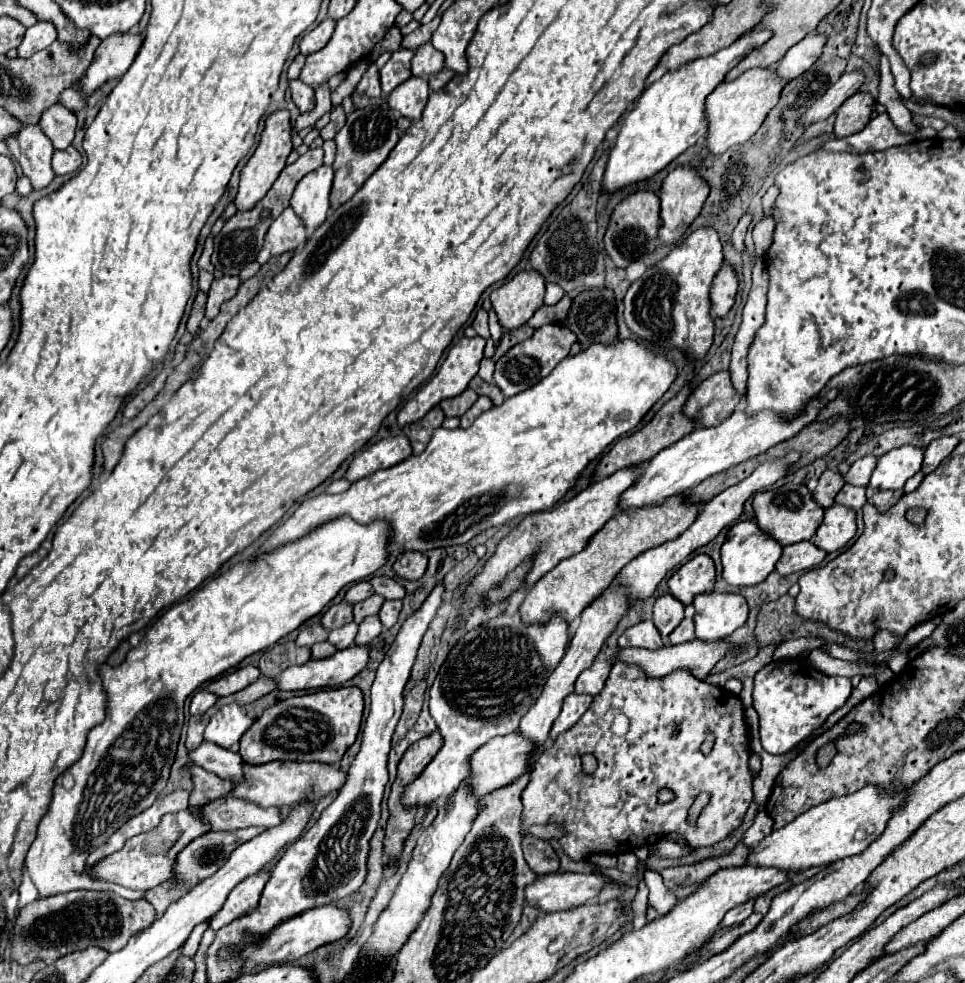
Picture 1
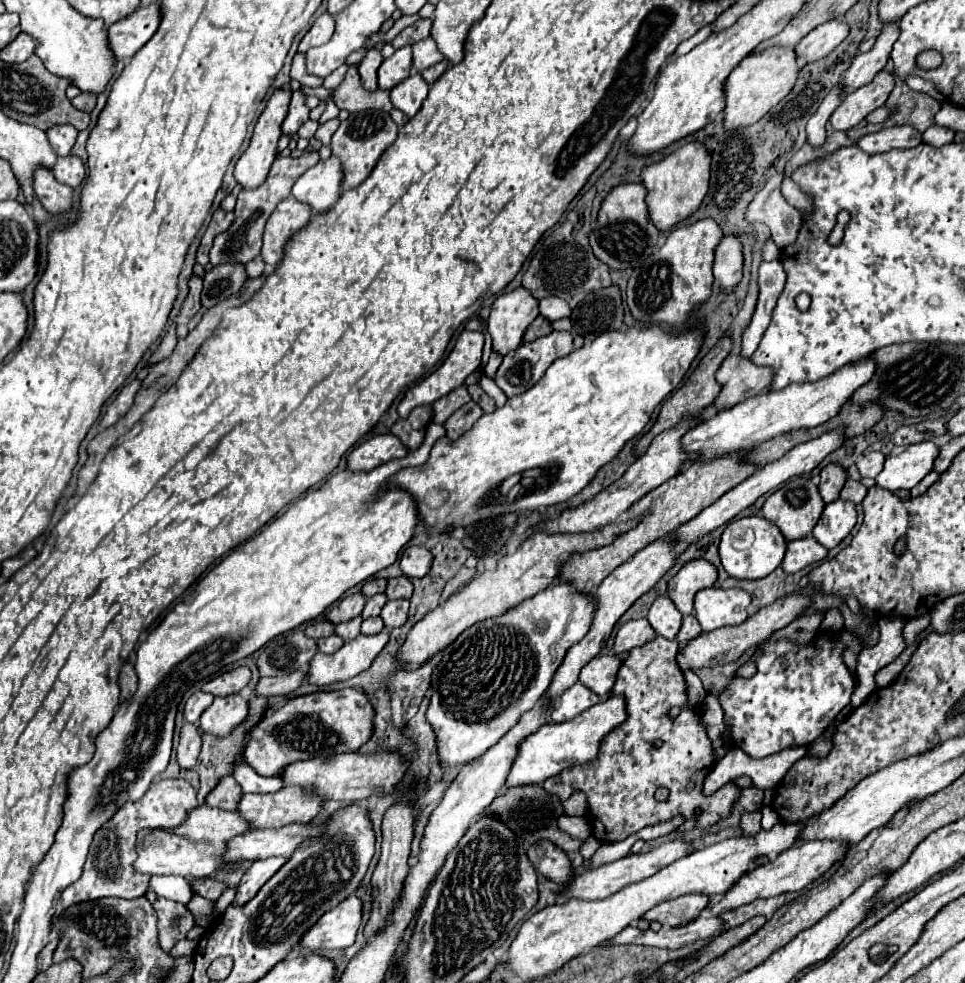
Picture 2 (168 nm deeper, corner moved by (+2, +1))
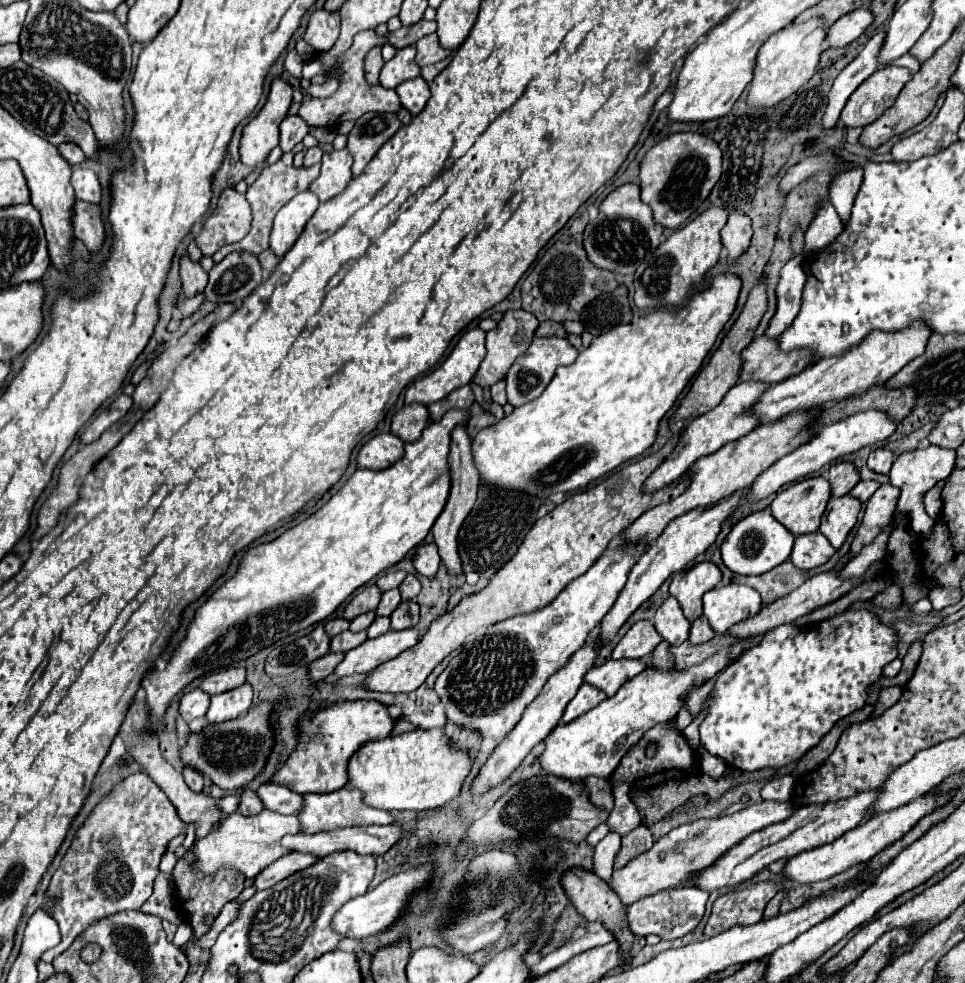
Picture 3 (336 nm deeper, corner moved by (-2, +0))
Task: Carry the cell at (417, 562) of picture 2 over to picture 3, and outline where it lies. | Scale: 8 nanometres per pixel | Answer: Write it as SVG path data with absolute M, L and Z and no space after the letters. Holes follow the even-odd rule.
M421 544L413 556L413 564L419 574L433 576L441 564L441 558L437 554L437 546L435 544Z

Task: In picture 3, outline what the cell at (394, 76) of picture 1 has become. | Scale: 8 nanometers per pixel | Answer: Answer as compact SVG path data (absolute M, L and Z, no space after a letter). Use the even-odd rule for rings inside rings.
M407 46L397 50L397 54L385 62L381 70L381 86L397 88L401 82L419 76L421 68L415 62L415 46Z

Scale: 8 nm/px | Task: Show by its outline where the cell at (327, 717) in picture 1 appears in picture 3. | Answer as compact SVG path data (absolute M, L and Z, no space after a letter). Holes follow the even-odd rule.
M357 700L357 702L339 702L325 710L315 710L307 714L299 728L299 746L289 756L285 766L275 772L273 782L287 786L297 794L325 794L347 786L347 764L353 752L371 740L383 740L391 734L395 720L389 716L387 706L375 700Z

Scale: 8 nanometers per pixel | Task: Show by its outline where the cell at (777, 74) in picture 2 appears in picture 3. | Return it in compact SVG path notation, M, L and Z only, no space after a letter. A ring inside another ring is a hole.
M811 18L801 24L789 24L787 28L773 34L759 50L753 82L747 90L747 104L755 108L775 106L787 96L791 96L795 90L799 90L813 76L819 64L825 36L827 36L827 26L819 18L815 20Z

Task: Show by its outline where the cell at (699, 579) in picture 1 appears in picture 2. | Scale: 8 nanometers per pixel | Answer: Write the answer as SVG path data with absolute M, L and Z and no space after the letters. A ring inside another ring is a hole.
M695 559L685 563L681 571L669 581L667 595L683 615L689 615L693 611L695 593L711 587L715 579L717 579L715 565L705 559Z

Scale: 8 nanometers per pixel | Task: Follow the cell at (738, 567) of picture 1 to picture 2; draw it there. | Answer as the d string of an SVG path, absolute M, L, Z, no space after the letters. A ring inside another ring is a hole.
M751 515L751 517L735 519L725 527L725 531L721 535L719 555L721 555L721 563L723 563L725 571L729 573L729 577L761 579L779 567L779 563L785 555L785 545L787 543L777 527L773 527L761 515Z

